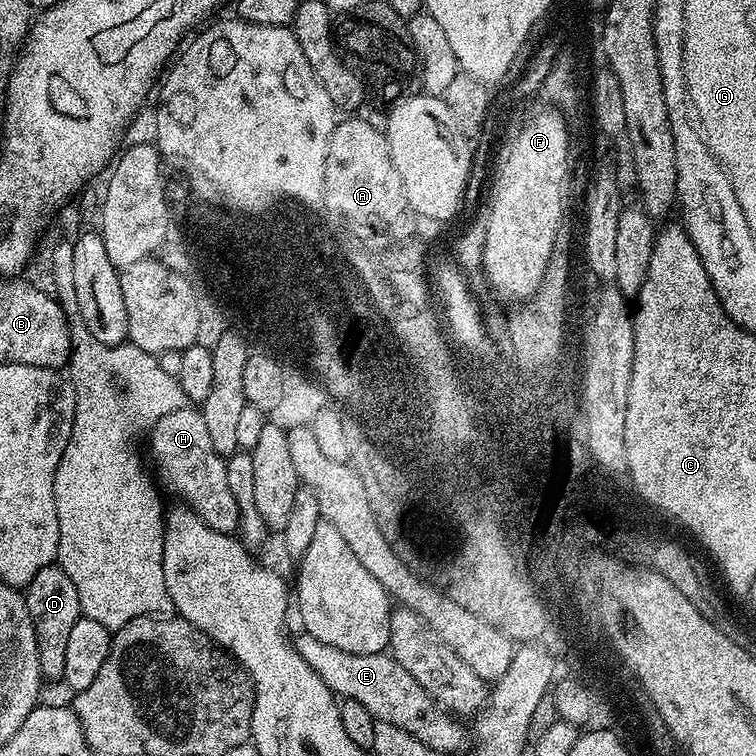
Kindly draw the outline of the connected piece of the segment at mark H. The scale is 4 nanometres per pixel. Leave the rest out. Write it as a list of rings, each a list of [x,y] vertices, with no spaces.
[[[185,406],[182,410],[174,410],[157,420],[150,429],[152,436],[152,456],[156,459],[156,468],[160,471],[159,483],[169,488],[188,507],[193,508],[197,514],[210,526],[219,532],[235,533],[240,527],[240,507],[236,505],[234,494],[230,490],[228,481],[228,466],[225,457],[214,450],[214,442],[210,442],[210,433],[206,430],[206,418],[203,411],[196,412],[192,406]]]

